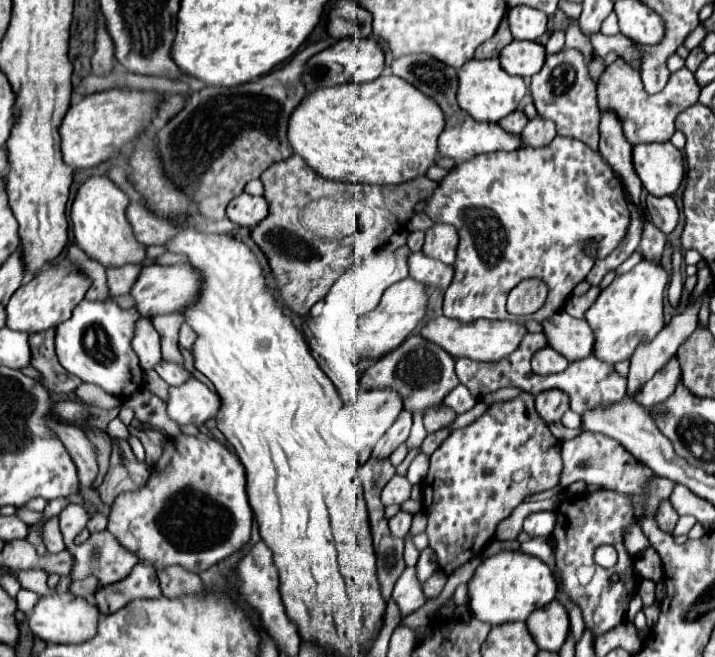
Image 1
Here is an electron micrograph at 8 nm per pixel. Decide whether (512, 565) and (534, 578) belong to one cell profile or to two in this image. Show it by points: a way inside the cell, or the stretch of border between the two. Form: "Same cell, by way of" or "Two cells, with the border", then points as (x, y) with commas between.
Same cell, by way of (524, 573)

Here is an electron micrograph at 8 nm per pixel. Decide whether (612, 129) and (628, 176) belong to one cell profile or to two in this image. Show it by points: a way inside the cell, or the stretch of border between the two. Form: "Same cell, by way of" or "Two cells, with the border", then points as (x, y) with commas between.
Same cell, by way of (621, 166)

